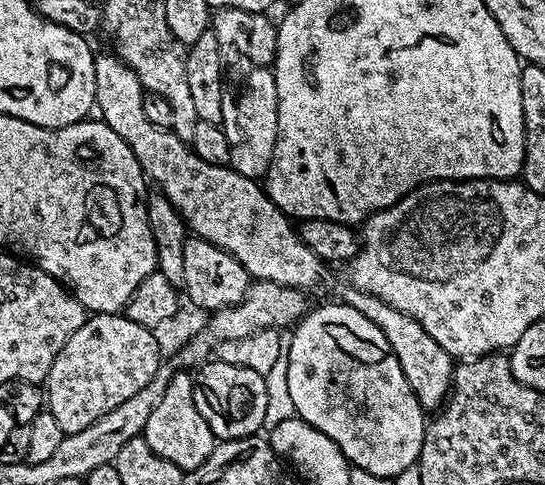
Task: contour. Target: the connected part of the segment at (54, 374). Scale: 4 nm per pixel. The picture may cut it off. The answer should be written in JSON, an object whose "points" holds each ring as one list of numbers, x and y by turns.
{"points":[[96,313,61,347,45,382,45,405,57,419,66,435,85,431,89,423,97,423,101,415,109,415,113,407,121,407,125,399,133,399,137,391,160,372,159,341,152,330,133,323,119,313]]}

